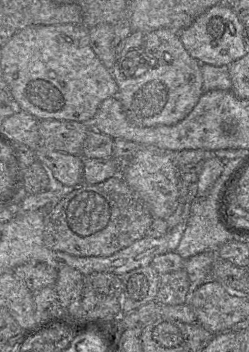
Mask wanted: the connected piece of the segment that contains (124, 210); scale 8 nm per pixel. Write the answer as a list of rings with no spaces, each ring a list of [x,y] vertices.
[[[112,176],[98,184],[80,184],[68,188],[67,194],[44,216],[44,243],[54,251],[74,256],[110,256],[146,236],[154,217],[139,195],[121,176]]]

